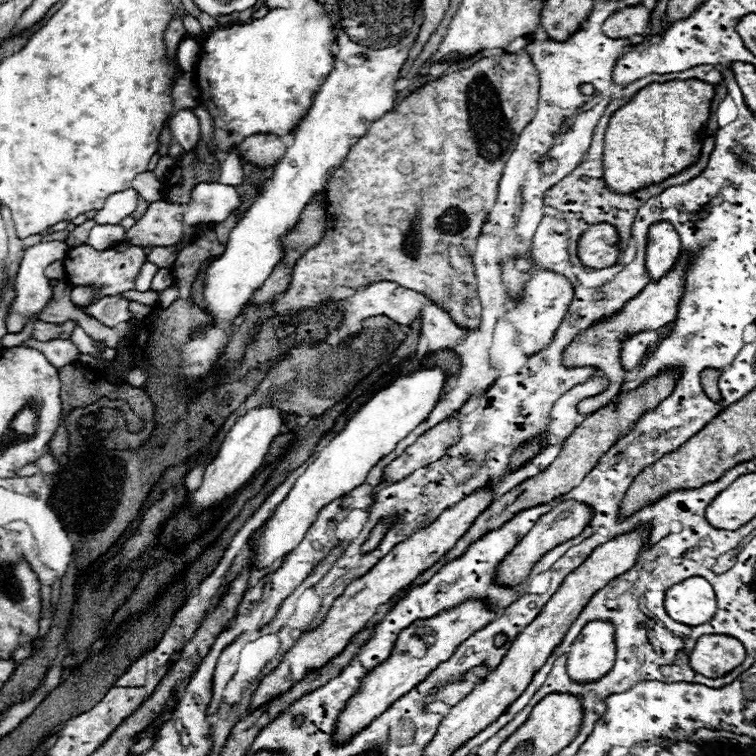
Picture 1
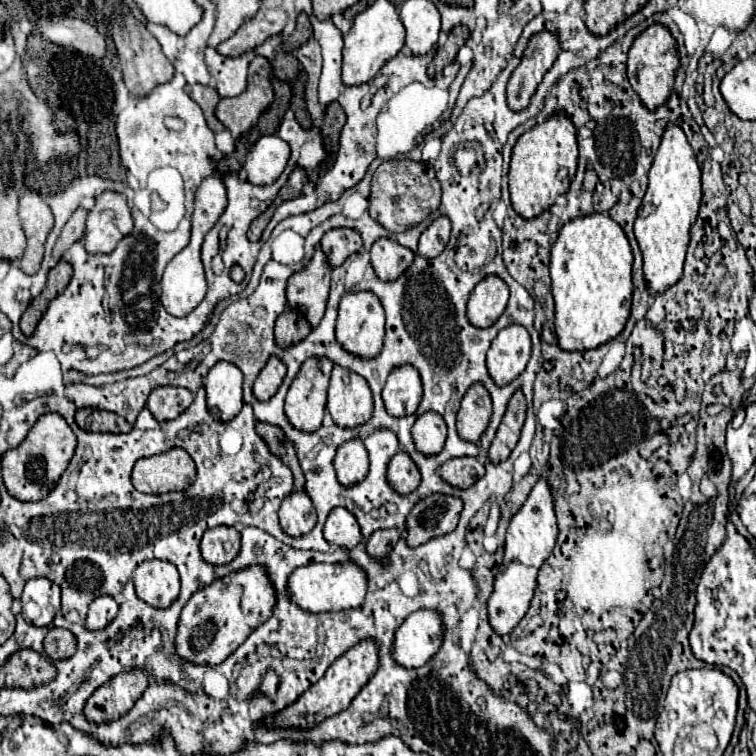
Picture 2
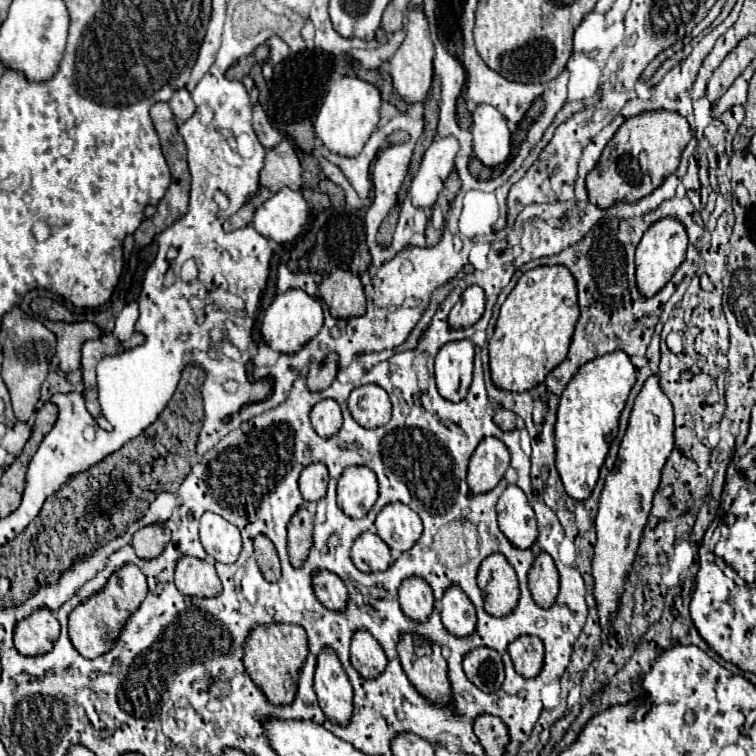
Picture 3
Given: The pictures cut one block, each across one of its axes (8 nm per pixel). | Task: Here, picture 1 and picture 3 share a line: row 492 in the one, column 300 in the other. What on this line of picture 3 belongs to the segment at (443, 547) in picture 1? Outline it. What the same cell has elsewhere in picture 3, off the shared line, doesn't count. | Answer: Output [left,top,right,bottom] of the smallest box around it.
[298,462,328,500]

